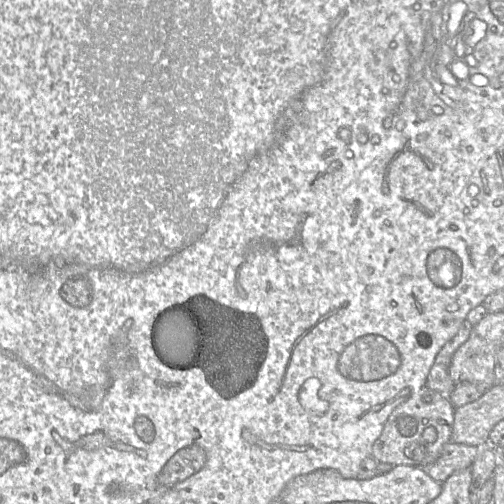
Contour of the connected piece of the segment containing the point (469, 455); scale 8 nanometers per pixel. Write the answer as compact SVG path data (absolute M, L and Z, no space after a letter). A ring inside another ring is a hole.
M448 442L443 446L439 457L422 469L433 480L442 484L454 473L470 468L480 448Z

